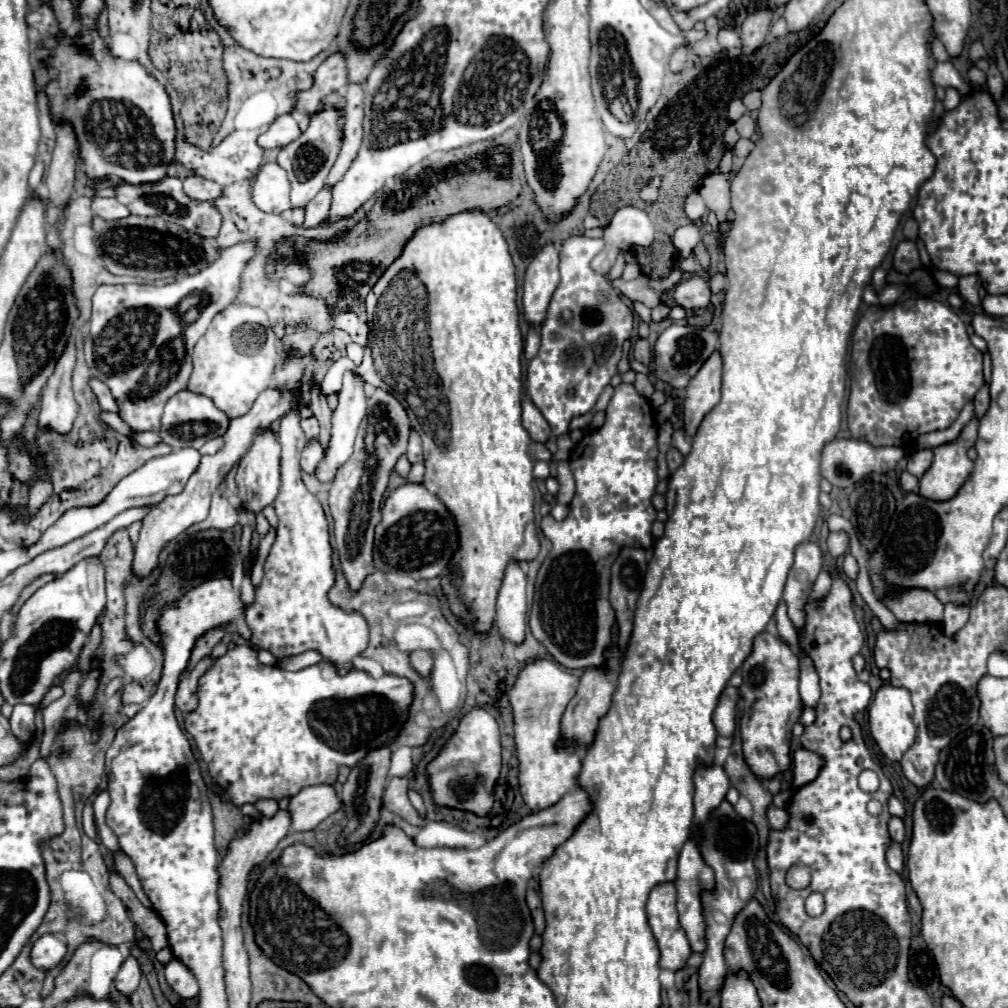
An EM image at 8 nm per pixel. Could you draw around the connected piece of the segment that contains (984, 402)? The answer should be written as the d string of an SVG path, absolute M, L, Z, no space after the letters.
M984 385L974 397L974 417L976 419L984 417L984 413L988 411L988 403L990 403L990 393L988 393L988 385Z

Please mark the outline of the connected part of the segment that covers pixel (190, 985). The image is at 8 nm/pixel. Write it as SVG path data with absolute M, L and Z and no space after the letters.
M172 959L166 965L166 981L184 999L192 999L198 995L198 983L196 983L194 975L178 959Z

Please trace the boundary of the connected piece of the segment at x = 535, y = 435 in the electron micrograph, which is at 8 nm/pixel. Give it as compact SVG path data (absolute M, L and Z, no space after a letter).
M524 399L522 405L522 425L536 443L544 445L552 437L552 429L548 427L548 421L542 417L542 413L534 407L530 399Z

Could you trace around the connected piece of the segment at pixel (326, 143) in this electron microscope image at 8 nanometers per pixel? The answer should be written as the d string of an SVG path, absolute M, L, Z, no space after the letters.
M334 91L332 95L326 95L322 99L322 107L316 113L312 113L310 125L304 131L304 135L300 135L296 141L280 149L278 163L288 171L288 177L292 181L292 195L290 195L292 207L308 205L316 197L316 193L324 187L326 177L342 147L342 129L338 123L342 117L346 117L346 99L338 91Z

